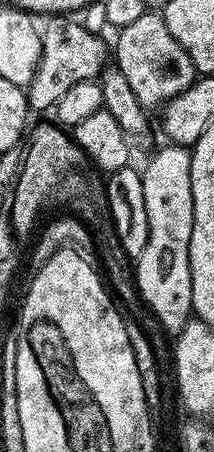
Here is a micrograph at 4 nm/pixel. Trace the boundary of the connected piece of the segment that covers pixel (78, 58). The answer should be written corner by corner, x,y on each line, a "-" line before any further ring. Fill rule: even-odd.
53,17
48,20
49,23
41,31
41,60
33,74
33,80
30,81
27,88
27,98
30,108
34,112
45,111
56,108
59,97
71,89
71,85
79,85
79,81
94,81
106,70
105,64
105,43
101,35
92,35
83,29
80,21
73,17

